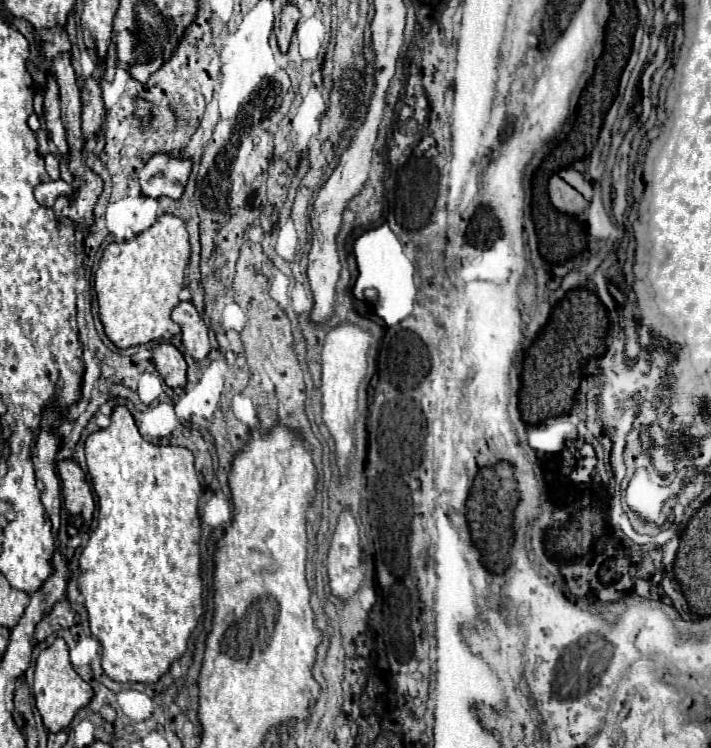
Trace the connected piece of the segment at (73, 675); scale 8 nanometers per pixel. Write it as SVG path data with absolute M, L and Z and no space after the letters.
M57 638L49 648L41 650L37 662L35 662L35 676L33 676L35 684L33 684L33 694L35 694L35 702L37 702L37 710L43 718L43 724L49 732L61 732L65 730L73 716L77 714L79 708L87 706L89 700L93 698L93 688L81 680L77 676L77 672L73 670L71 662L69 662L69 650L67 644Z

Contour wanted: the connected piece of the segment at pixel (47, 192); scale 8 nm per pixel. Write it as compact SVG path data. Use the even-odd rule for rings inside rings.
M63 180L41 182L41 184L35 188L35 200L37 200L41 206L49 206L49 208L51 208L57 196L61 196L61 194L69 196L69 194L73 194L71 188L73 188L73 186L67 184L67 182L63 182Z

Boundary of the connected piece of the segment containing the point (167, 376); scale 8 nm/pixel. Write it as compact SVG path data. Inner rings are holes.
M157 344L153 348L153 364L169 388L185 386L185 358L173 344Z

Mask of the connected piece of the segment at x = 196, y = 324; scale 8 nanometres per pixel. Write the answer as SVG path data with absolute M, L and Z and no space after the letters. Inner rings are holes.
M179 302L179 304L173 308L171 318L181 326L185 350L187 350L195 360L203 360L203 358L209 354L207 326L205 326L201 314L197 312L197 308L193 306L193 302Z

